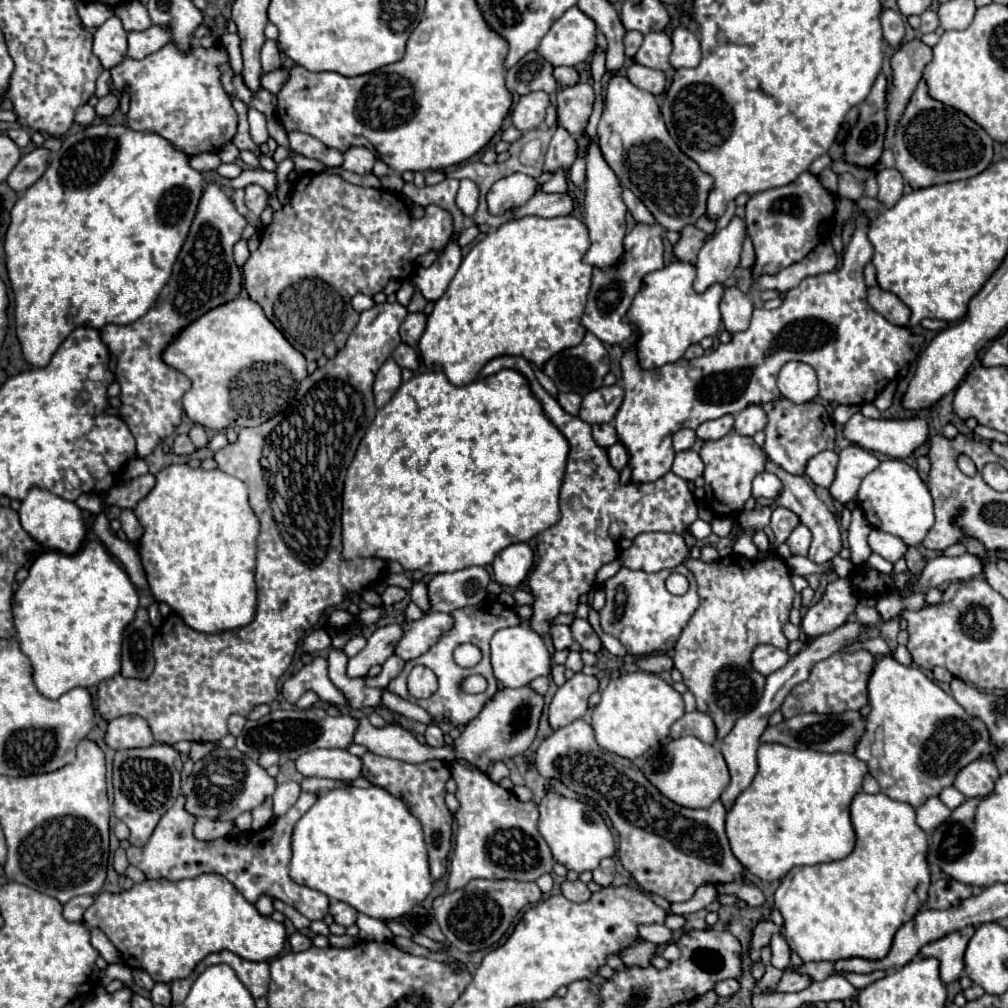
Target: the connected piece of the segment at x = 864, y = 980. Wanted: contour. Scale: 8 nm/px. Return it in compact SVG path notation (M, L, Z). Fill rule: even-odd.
M879 970L879 972L873 972L873 974L845 974L847 976L847 980L855 986L855 988L863 988L863 986L869 986L873 980L877 980L877 978L881 978L885 972L883 970Z

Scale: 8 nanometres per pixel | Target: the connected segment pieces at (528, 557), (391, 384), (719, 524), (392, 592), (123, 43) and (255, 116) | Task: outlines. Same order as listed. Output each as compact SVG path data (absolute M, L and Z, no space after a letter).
M523 542L503 548L491 564L495 580L503 586L513 586L513 588L525 580L531 566L533 566L533 552L529 544Z
M389 358L377 372L375 384L373 384L373 394L375 394L375 406L383 408L391 400L391 396L397 392L401 386L401 368L395 364L393 358Z
M715 516L711 520L713 534L717 534L717 536L729 536L729 532L731 532L733 526L735 526L735 520L729 518L729 516Z
M387 586L387 590L381 594L383 598L383 604L395 604L395 602L401 602L405 598L407 592L403 592L403 588L399 586Z
M111 16L95 32L93 54L101 60L103 68L109 70L125 58L125 52L127 52L127 32L123 30L119 16Z
M251 108L249 110L249 124L251 124L251 136L253 136L253 142L255 144L263 144L269 140L269 134L267 134L267 118L263 112Z

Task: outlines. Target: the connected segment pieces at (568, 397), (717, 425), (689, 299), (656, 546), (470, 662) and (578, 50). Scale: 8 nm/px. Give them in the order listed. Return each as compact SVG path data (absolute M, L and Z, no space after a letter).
M567 392L567 394L557 394L557 402L563 406L563 410L565 412L569 412L569 414L577 414L579 412L579 404L581 404L581 396L579 394L575 394L575 392Z
M723 416L723 418L717 418L717 420L711 420L711 422L703 422L695 434L697 438L701 440L719 440L723 438L725 434L729 434L733 428L733 416Z
M673 262L661 270L649 272L643 278L641 290L635 294L631 308L625 314L625 322L633 326L637 334L635 354L643 370L655 370L665 364L683 358L691 344L699 344L705 336L715 336L721 324L719 300L723 286L713 284L703 294L697 294L691 284L695 280L695 268L685 262Z
M649 532L639 534L633 540L633 546L623 550L619 560L631 570L659 572L663 568L675 568L685 562L689 548L685 546L683 536L667 532Z
M461 644L455 648L455 660L467 660L467 666L471 668L481 660L481 652L473 644Z
M573 6L549 28L537 52L553 66L575 66L595 50L595 34L595 22Z

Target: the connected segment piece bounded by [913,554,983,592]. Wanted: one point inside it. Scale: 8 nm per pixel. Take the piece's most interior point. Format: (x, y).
(942, 569)

